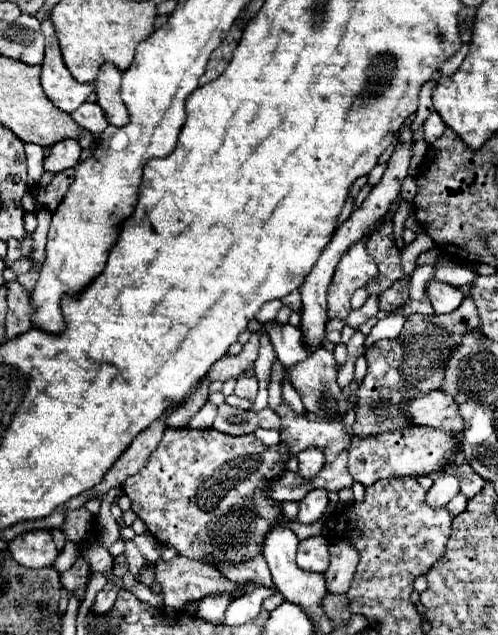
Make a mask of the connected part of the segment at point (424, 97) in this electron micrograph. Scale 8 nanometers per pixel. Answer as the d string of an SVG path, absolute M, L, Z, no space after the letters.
M427 81L425 82L419 92L419 102L418 102L418 109L416 111L416 120L411 125L411 130L414 132L417 129L421 128L423 125L424 120L434 111L434 106L432 102L432 90L433 87L436 85L434 81Z

